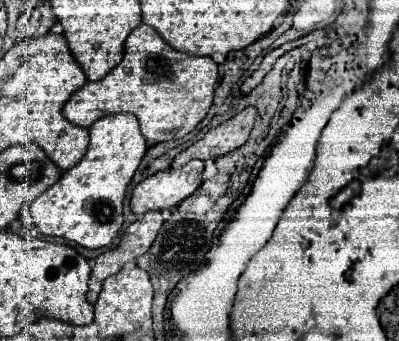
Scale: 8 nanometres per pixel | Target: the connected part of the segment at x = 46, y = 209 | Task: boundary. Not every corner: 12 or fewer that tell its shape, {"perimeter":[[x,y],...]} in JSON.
{"perimeter":[[135,115],[89,127],[85,157],[31,203],[41,233],[109,245],[147,151]]}

